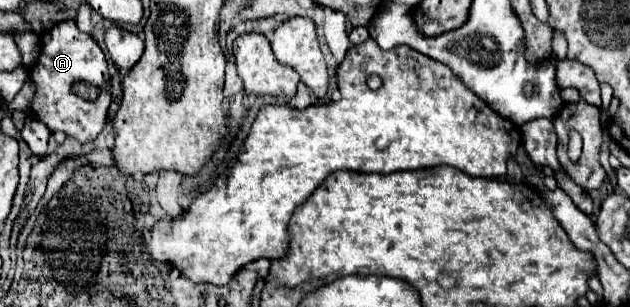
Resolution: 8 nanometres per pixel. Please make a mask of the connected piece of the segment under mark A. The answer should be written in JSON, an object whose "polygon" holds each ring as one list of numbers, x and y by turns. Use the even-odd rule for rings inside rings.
{"polygon":[[63,21,51,31,41,35,41,53,31,69,31,81,35,83,35,97,31,101,31,113,47,125,51,133,63,131,67,137,79,139,81,143,97,139,107,121,107,109,111,105,111,93,107,87,109,73,107,61,97,41,79,31,75,21],[87,81,101,89,95,101,87,101,73,91,73,85]]}

